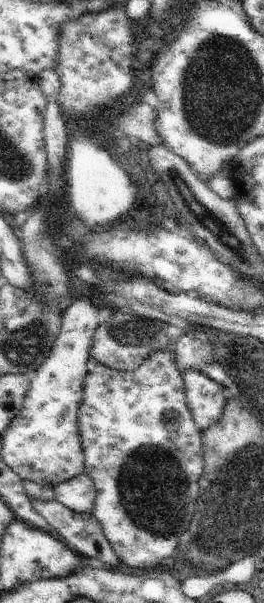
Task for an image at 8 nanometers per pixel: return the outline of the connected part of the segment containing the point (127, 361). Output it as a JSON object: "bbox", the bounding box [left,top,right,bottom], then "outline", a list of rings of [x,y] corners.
{"bbox":[90,309,174,372],"outline":[[[114,309],[112,317],[105,323],[98,324],[95,329],[90,348],[91,364],[101,363],[119,372],[134,371],[142,362],[155,351],[174,349],[174,342],[166,334],[167,323],[154,318],[128,315],[122,310]]]}

